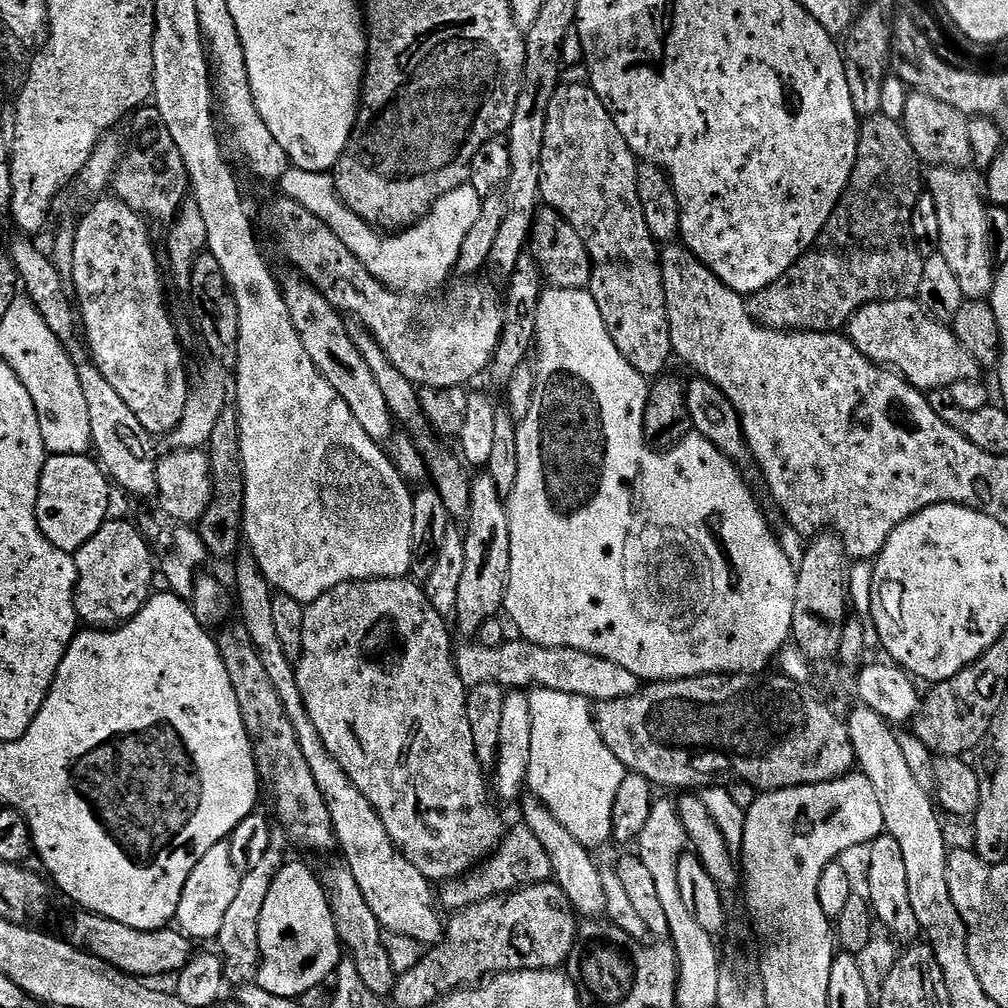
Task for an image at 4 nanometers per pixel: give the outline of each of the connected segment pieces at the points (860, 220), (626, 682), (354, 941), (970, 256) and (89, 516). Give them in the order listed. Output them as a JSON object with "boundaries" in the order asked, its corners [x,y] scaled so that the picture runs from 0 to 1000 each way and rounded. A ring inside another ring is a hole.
{"boundaries":[[[[872,113],[856,116],[853,125],[853,136],[851,137],[851,149],[849,150],[849,164],[845,170],[845,176],[841,178],[841,184],[838,185],[837,191],[833,193],[833,198],[829,201],[829,207],[823,212],[819,224],[813,230],[813,235],[812,235],[805,248],[793,254],[788,260],[788,264],[784,264],[784,268],[780,268],[780,272],[776,272],[776,276],[772,276],[764,284],[747,290],[745,294],[741,295],[742,311],[749,315],[751,321],[755,321],[758,325],[767,325],[773,329],[828,329],[836,326],[840,322],[841,316],[855,304],[866,302],[872,298],[909,297],[911,284],[915,280],[915,264],[918,255],[914,254],[909,246],[903,228],[903,216],[907,216],[907,200],[911,200],[914,192],[915,161],[907,153],[907,145],[903,145],[901,134],[897,132],[896,122]]],[[[519,633],[505,634],[504,638],[493,643],[479,643],[474,637],[461,639],[464,639],[461,643],[453,642],[451,644],[450,654],[454,669],[464,683],[469,683],[475,679],[495,679],[501,685],[520,685],[527,681],[532,685],[576,690],[579,694],[596,698],[597,696],[607,696],[609,692],[623,692],[625,688],[634,687],[637,682],[635,672],[625,669],[625,665],[621,665],[621,661],[613,661],[613,657],[605,657],[605,653],[593,653],[581,645],[539,643]]],[[[337,855],[329,863],[320,868],[319,876],[325,886],[325,898],[329,901],[329,910],[333,916],[333,926],[337,932],[344,951],[355,958],[355,966],[359,966],[359,974],[367,978],[372,988],[388,989],[395,965],[387,958],[387,950],[383,947],[383,938],[379,938],[379,922],[375,911],[371,911],[371,903],[367,903],[363,891],[359,891],[359,883],[355,883],[355,875],[351,875],[351,867]]],[[[922,166],[919,171],[919,190],[931,203],[931,225],[935,228],[931,253],[938,256],[942,268],[946,268],[956,295],[974,298],[984,292],[986,258],[979,242],[978,198],[960,173],[947,167]]],[[[49,451],[40,471],[36,499],[36,513],[42,530],[58,546],[74,550],[108,515],[107,484],[109,477],[103,465],[90,451]]]]}

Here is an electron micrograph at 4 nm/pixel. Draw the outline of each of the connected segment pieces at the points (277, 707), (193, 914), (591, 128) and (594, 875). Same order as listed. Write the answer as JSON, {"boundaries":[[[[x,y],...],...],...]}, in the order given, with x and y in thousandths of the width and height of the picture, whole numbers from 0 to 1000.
{"boundaries":[[[[237,617],[222,619],[213,637],[220,661],[224,661],[224,669],[228,669],[228,681],[232,681],[232,692],[236,692],[240,716],[247,732],[252,735],[256,765],[264,775],[265,785],[266,782],[270,785],[270,798],[274,801],[275,815],[282,820],[281,828],[306,845],[325,845],[328,841],[330,844],[334,840],[333,824],[323,792],[319,792],[319,784],[315,784],[315,776],[312,776],[312,768],[308,768],[308,760],[304,760],[292,720],[288,720],[284,704],[280,704],[280,694],[272,686],[264,661],[260,661],[260,653],[256,653],[256,645],[252,645],[244,621]]],[[[225,836],[204,843],[204,851],[200,851],[200,855],[192,859],[188,871],[185,871],[185,879],[177,895],[174,916],[179,925],[190,935],[213,934],[220,923],[224,903],[229,898],[232,887],[236,887],[239,868],[240,866],[232,859],[232,855],[228,855],[228,843]]],[[[557,82],[556,88],[546,97],[546,109],[542,109],[542,137],[538,137],[538,161],[536,162],[536,196],[543,205],[549,206],[569,228],[573,228],[573,236],[581,240],[581,248],[587,257],[587,281],[585,289],[589,300],[593,300],[593,308],[597,312],[597,319],[601,319],[601,327],[605,335],[609,335],[609,343],[613,343],[613,351],[633,367],[633,371],[640,375],[650,375],[660,368],[663,356],[668,356],[667,336],[665,335],[665,315],[661,308],[661,292],[657,280],[657,268],[655,267],[656,247],[650,236],[645,232],[641,222],[641,215],[637,210],[637,202],[633,196],[633,156],[627,152],[621,137],[617,137],[617,129],[609,121],[605,109],[599,103],[599,98],[591,92],[583,83]]],[[[524,788],[519,791],[519,798],[518,815],[522,819],[526,819],[526,823],[530,823],[534,835],[538,835],[542,847],[546,847],[548,873],[559,883],[562,891],[565,891],[567,902],[579,911],[598,910],[603,904],[601,883],[597,880],[596,858],[591,858],[591,853],[587,850],[590,848],[580,841],[577,835],[573,835],[573,831],[569,831],[569,827],[565,827],[565,823],[562,823],[562,819],[558,819],[558,815],[554,815],[554,812],[550,812],[550,808],[546,808],[539,793]]]]}

